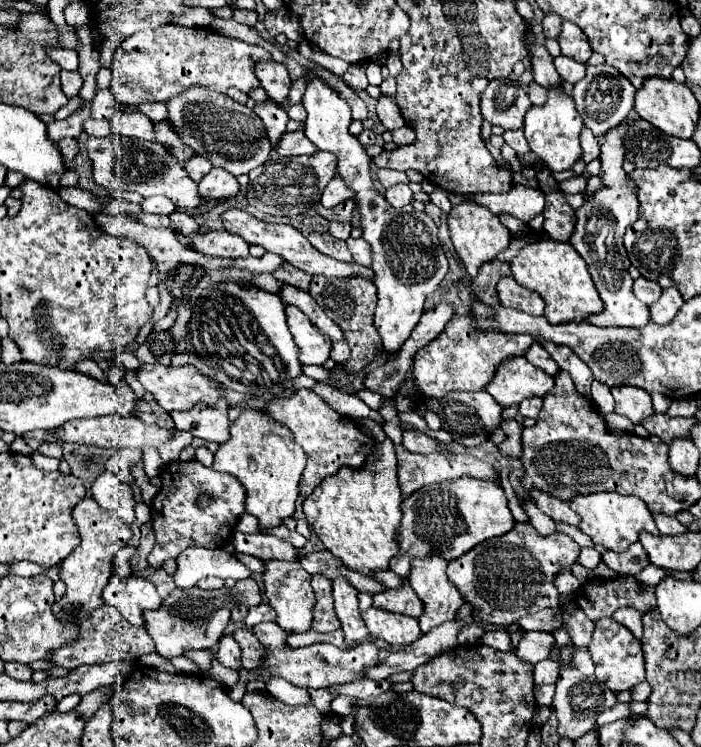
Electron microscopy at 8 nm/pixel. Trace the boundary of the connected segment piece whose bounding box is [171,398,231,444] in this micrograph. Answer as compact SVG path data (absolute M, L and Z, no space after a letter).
M221 398L213 408L203 410L187 410L187 412L173 412L171 418L177 430L187 430L195 438L223 444L229 440L229 418L227 418L227 402Z

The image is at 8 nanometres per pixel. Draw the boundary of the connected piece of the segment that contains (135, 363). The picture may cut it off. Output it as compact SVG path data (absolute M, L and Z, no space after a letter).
M121 352L117 356L117 364L121 364L121 368L141 368L141 360L133 352Z

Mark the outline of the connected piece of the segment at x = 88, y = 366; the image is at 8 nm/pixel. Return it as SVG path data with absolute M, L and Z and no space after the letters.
M88 359L88 360L77 362L75 364L75 370L83 374L93 376L93 378L97 378L97 380L108 382L107 377L105 373L103 372L103 370L93 360Z

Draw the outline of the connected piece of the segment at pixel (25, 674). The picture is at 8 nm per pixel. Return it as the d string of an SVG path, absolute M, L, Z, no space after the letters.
M7 662L5 664L5 674L9 674L15 680L21 680L21 682L31 682L33 668L25 666L25 664L17 664L17 662Z

